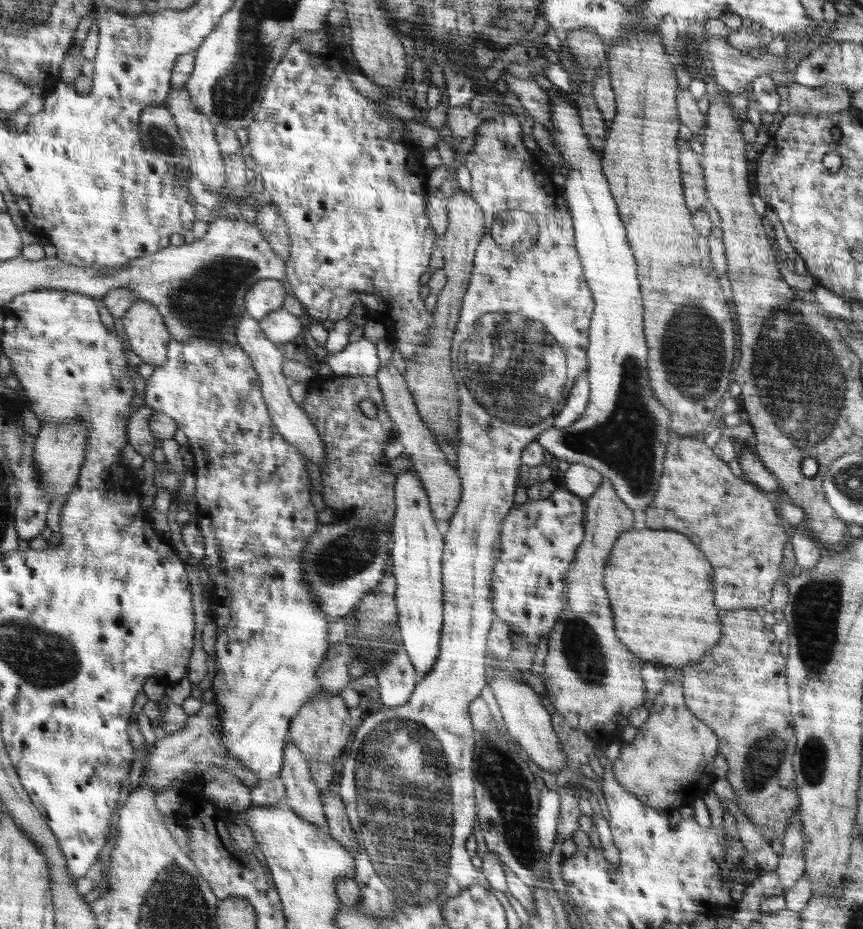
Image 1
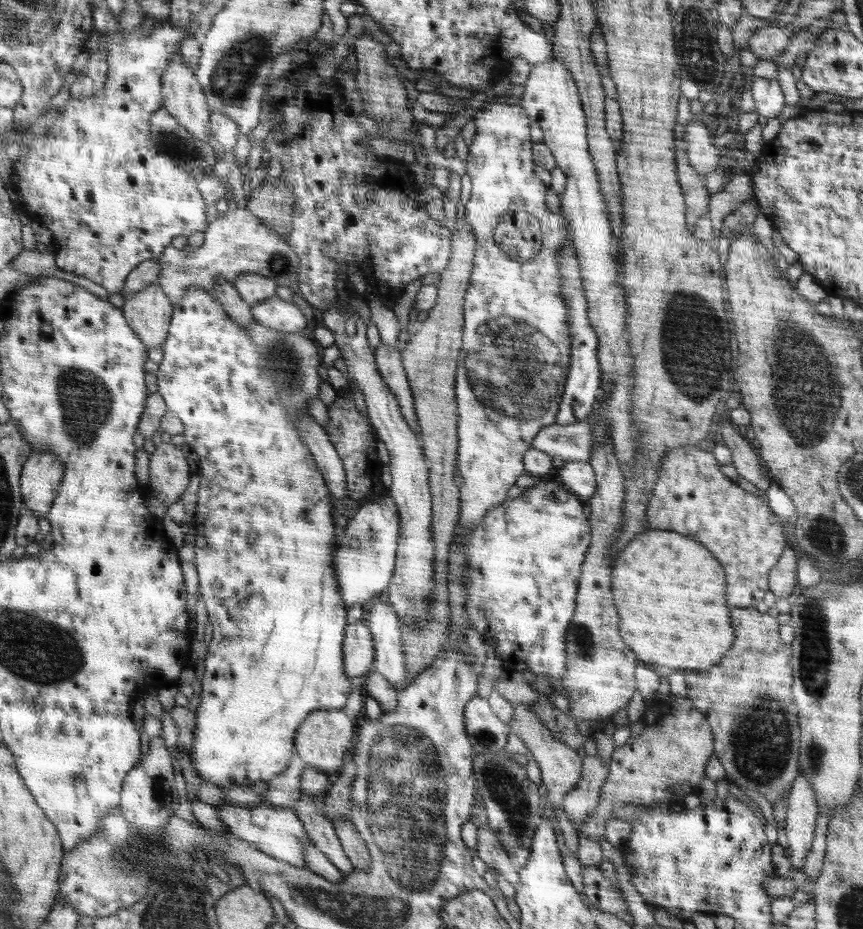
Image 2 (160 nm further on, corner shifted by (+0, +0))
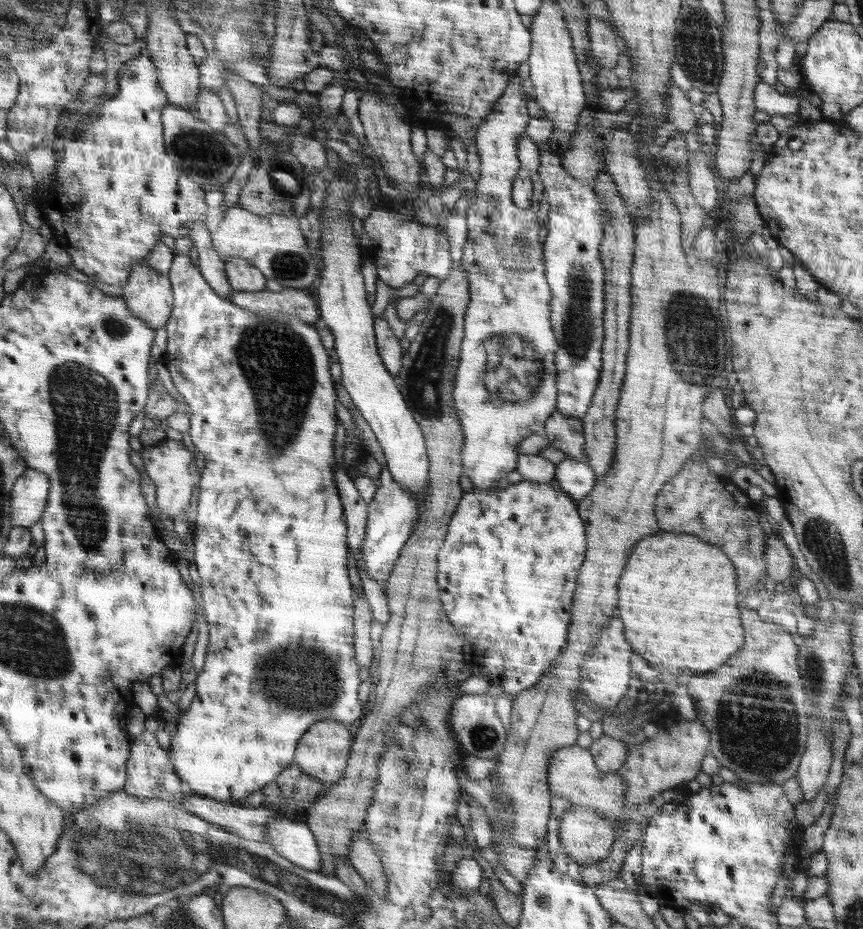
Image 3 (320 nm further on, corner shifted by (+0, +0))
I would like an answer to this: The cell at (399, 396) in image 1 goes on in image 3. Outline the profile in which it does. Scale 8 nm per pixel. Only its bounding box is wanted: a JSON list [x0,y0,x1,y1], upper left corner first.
[374,317,403,377]

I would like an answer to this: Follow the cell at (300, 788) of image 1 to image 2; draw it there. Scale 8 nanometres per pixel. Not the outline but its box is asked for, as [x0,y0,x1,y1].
[292,794,352,876]

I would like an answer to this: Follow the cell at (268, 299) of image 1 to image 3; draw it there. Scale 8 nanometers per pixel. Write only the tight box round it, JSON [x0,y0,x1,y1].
[225,257,266,292]

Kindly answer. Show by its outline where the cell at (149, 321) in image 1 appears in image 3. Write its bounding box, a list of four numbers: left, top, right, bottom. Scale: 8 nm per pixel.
[124,258,175,330]

